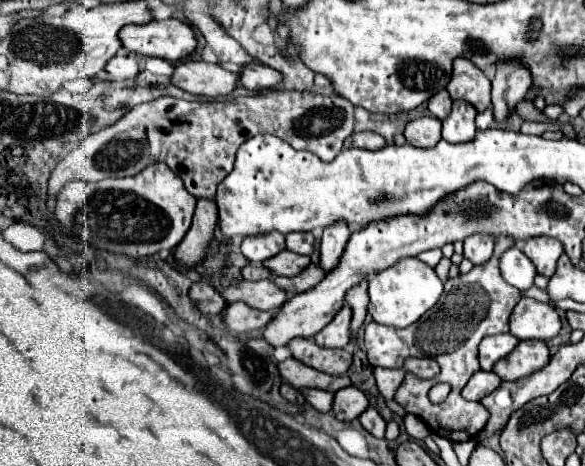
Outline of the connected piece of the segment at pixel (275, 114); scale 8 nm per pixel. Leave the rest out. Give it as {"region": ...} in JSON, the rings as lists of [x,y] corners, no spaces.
{"region":[[[261,90],[253,96],[241,96],[225,102],[187,102],[171,96],[161,96],[153,102],[145,102],[131,108],[115,124],[83,138],[81,144],[75,150],[71,150],[53,170],[49,178],[49,196],[57,194],[65,182],[77,178],[97,182],[103,178],[135,176],[137,172],[141,172],[153,162],[165,162],[177,176],[181,176],[185,188],[195,198],[211,200],[215,198],[217,184],[233,170],[237,148],[251,136],[273,134],[283,138],[297,150],[309,150],[317,154],[323,162],[331,162],[343,150],[343,140],[353,134],[353,126],[355,126],[355,106],[347,98],[337,94],[323,96],[313,92],[293,92],[293,90]]]}

